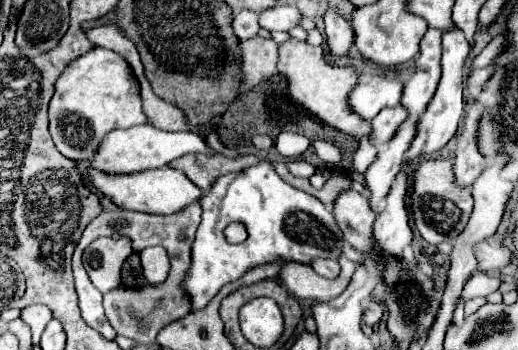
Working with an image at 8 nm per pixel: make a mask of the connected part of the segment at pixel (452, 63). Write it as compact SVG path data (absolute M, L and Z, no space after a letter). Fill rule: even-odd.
M450 28L442 32L442 78L438 84L438 90L428 106L428 110L424 112L424 118L420 118L420 126L418 126L418 134L408 150L410 160L416 160L420 154L430 154L440 150L456 132L458 128L458 120L462 116L462 90L464 90L464 60L470 52L470 46L464 38L464 32L460 28Z

